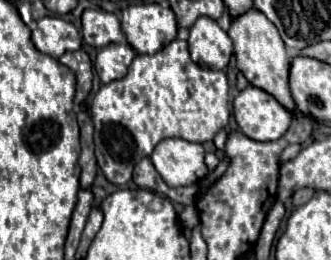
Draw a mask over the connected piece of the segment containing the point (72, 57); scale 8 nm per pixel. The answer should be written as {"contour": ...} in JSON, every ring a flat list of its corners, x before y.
{"contour":[[67,51,59,57,59,61,63,65,67,65,75,77,77,77,77,95,74,96,74,102,78,105,81,105,89,91,92,89,92,80,93,80,93,63,85,51]]}

